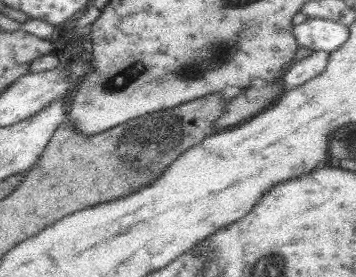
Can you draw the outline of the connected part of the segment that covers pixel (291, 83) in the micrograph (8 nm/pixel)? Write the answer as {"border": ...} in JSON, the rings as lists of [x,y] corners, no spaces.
{"border":[[[312,51],[311,55],[296,61],[291,67],[284,71],[278,78],[286,89],[295,88],[313,77],[317,77],[330,58],[330,52],[327,51]]]}

